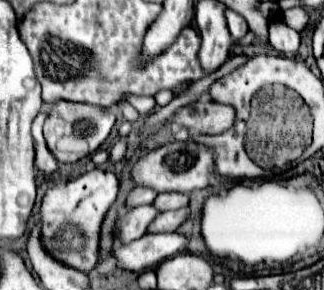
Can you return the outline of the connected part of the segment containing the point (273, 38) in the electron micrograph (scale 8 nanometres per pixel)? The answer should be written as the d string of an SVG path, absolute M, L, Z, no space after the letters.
M270 21L269 42L277 51L290 56L300 46L300 33L281 21Z

